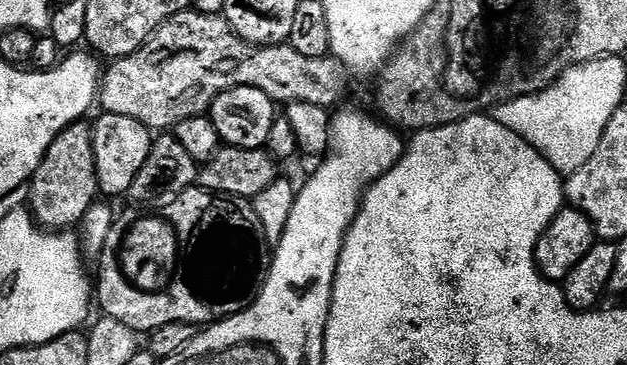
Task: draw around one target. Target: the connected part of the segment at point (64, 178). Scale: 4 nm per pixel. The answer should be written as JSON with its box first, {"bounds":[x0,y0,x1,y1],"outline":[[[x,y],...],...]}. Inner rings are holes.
{"bounds":[29,120,99,230],"outline":[[[80,120],[62,130],[30,180],[29,208],[32,217],[45,228],[63,230],[78,225],[99,194],[93,134],[87,124]]]}

